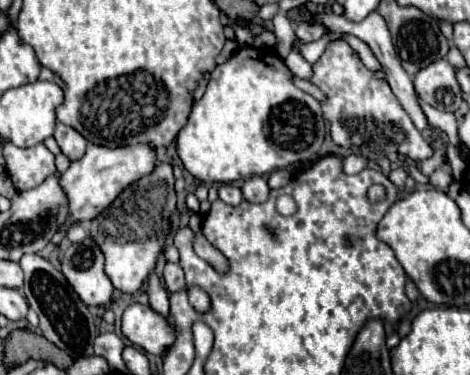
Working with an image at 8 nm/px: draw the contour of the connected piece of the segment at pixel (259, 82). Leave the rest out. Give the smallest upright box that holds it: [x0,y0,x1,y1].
[177,47,325,183]

